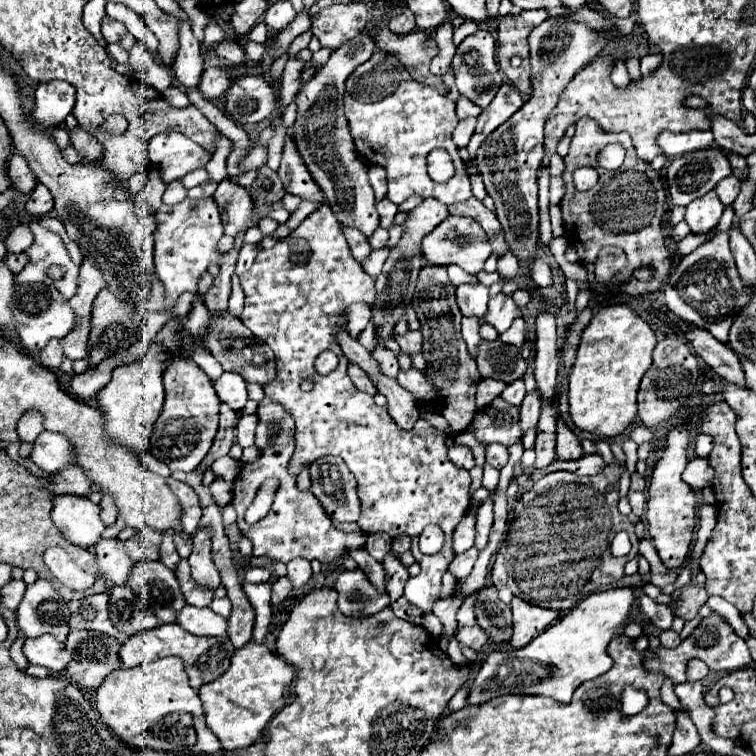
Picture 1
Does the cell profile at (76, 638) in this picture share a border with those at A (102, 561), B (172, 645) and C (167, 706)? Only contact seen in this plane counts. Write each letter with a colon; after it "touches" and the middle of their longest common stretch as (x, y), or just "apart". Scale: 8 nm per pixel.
A: apart
B: touches (118, 653)
C: touches (105, 677)

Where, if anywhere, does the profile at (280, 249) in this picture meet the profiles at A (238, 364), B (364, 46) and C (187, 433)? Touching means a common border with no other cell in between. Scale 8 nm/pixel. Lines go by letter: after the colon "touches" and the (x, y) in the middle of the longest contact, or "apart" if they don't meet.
A: touches (254, 334)
B: touches (333, 215)
C: apart

